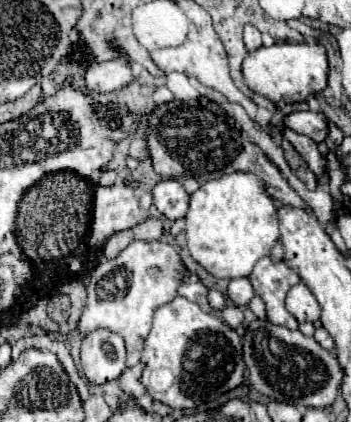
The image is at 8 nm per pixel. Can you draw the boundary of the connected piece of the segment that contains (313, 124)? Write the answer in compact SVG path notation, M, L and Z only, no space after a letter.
M296 111L284 117L284 125L296 133L302 133L314 141L324 141L328 133L326 121L314 111Z

